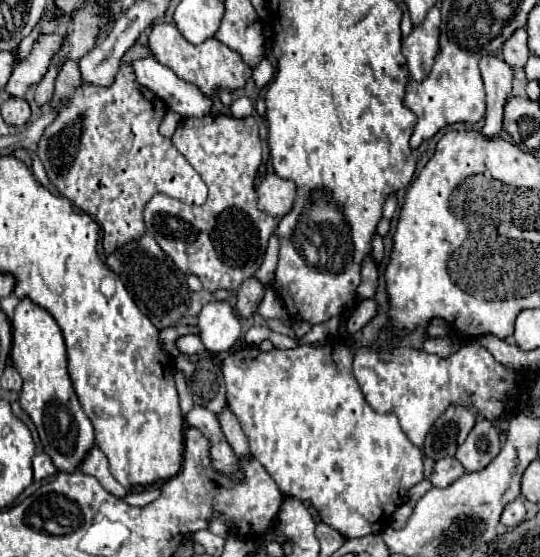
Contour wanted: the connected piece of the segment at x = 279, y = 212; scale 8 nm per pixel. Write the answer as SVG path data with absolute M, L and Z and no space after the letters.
M276 174L264 176L258 186L258 208L270 216L282 218L292 210L296 198L296 184Z

